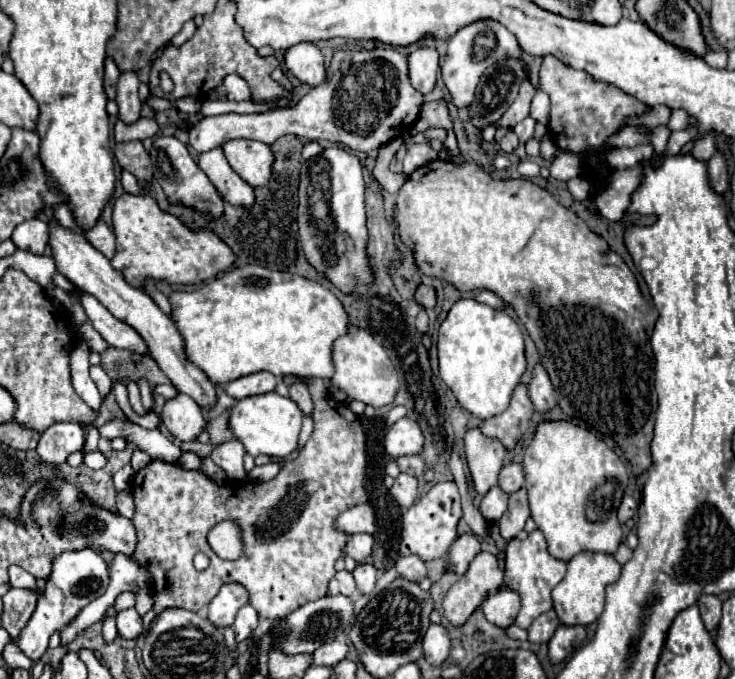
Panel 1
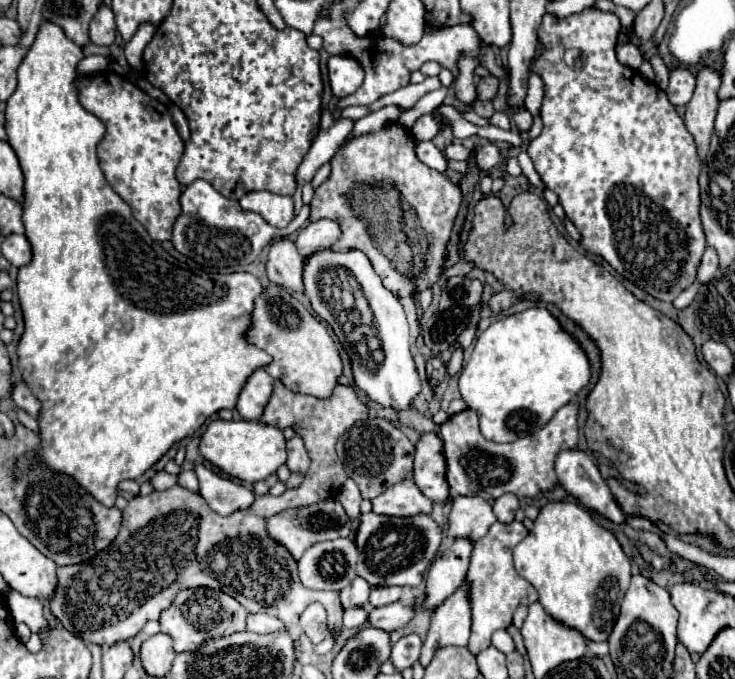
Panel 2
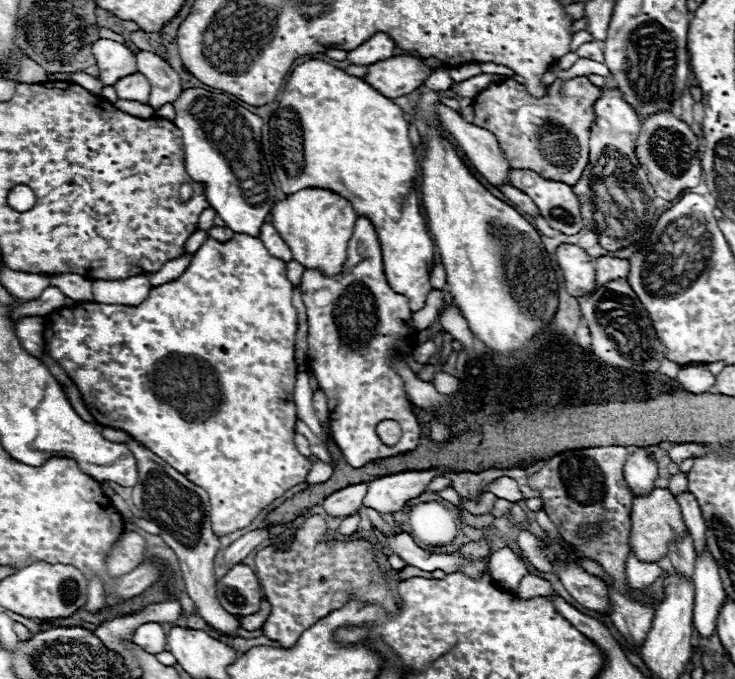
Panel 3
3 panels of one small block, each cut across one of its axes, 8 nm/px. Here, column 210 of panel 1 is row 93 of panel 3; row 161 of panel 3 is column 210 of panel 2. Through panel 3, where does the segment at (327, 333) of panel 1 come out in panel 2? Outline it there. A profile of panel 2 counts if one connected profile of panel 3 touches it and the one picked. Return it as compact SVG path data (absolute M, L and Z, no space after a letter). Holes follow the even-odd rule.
M44 20L38 28L34 44L26 52L18 68L16 92L6 102L4 128L8 134L8 144L14 148L24 172L24 204L22 204L24 226L26 226L26 238L32 244L32 262L28 266L22 266L18 272L18 298L26 324L26 330L18 344L18 366L24 382L42 402L42 414L38 418L42 450L38 456L32 454L28 456L40 458L52 470L72 474L80 482L80 486L84 486L98 502L102 502L104 506L114 506L120 480L140 478L162 454L166 454L166 450L172 444L194 434L220 408L232 410L238 402L238 396L246 380L252 376L254 370L268 366L272 362L272 356L246 340L246 332L252 326L254 300L264 292L260 280L250 272L232 272L232 274L216 274L216 276L208 272L190 272L186 264L178 262L162 246L160 250L156 250L156 242L148 236L144 226L132 216L130 206L106 182L96 156L96 148L106 134L106 126L94 114L88 114L78 102L76 82L78 78L82 78L82 74L76 68L82 58L84 58L82 48L76 46L58 24Z

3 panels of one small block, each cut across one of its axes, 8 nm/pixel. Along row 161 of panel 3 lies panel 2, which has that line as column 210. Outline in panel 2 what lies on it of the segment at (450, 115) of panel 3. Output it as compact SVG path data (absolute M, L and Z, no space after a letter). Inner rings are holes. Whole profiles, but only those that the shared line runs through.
M196 464L194 472L198 476L200 494L214 512L228 516L254 502L254 494L240 482L232 482L230 478L216 474L204 464Z

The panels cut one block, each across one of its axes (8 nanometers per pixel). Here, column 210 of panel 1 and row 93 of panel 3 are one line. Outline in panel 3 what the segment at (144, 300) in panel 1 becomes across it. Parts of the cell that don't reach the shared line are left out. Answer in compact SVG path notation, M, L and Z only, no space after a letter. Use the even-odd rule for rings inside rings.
M400 54L372 64L364 80L370 82L370 86L374 86L380 94L386 94L386 98L396 98L422 86L432 72L434 68L426 66L424 58Z

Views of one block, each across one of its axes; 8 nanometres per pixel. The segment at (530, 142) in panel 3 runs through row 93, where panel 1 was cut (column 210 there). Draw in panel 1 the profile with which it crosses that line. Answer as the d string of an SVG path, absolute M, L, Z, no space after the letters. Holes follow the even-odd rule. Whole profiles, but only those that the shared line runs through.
M310 378L308 388L314 402L314 432L294 460L278 462L280 472L268 482L228 480L220 488L198 470L184 470L176 464L168 464L162 460L152 460L148 466L136 472L132 482L136 516L132 522L138 532L138 548L132 558L148 566L148 570L152 572L152 594L156 614L170 606L198 612L204 604L210 604L210 600L218 594L218 590L224 584L230 582L242 584L250 594L250 604L258 610L260 616L270 620L294 612L296 608L304 606L304 602L326 596L328 582L336 574L334 564L338 558L344 556L344 548L350 540L350 534L336 528L336 520L344 510L368 502L368 492L364 488L368 460L366 434L360 420L348 410L348 406L336 402L330 396L324 380ZM222 520L236 520L242 528L246 552L242 558L232 562L218 558L206 540L208 530ZM198 552L204 552L210 558L210 566L202 572L196 570L192 564L192 558Z

